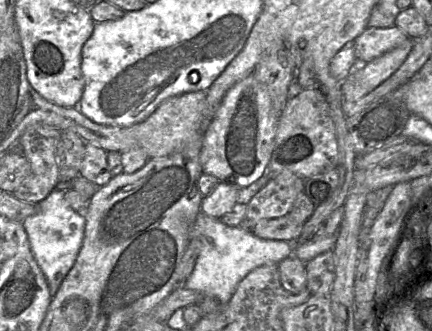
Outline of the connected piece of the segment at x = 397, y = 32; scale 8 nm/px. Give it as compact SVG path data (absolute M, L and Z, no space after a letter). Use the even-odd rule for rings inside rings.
M396 25L389 28L367 27L353 41L356 59L368 63L398 47L408 38Z

